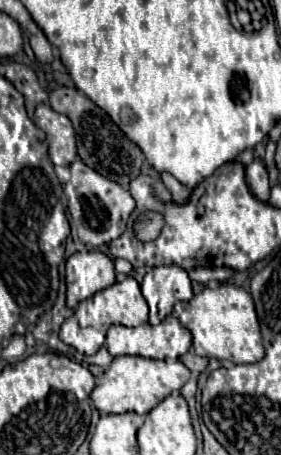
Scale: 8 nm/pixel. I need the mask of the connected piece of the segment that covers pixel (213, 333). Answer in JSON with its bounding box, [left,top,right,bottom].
[174,283,264,363]

